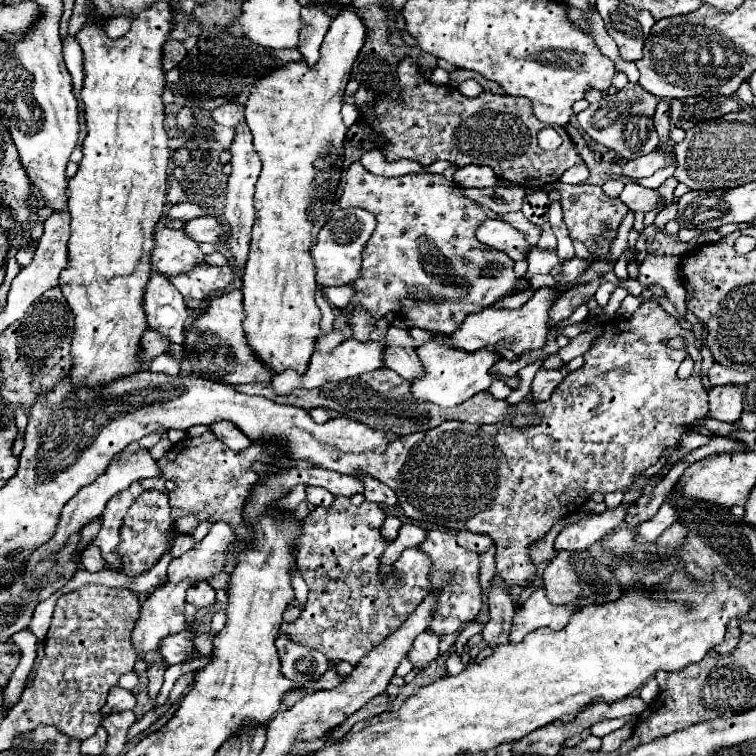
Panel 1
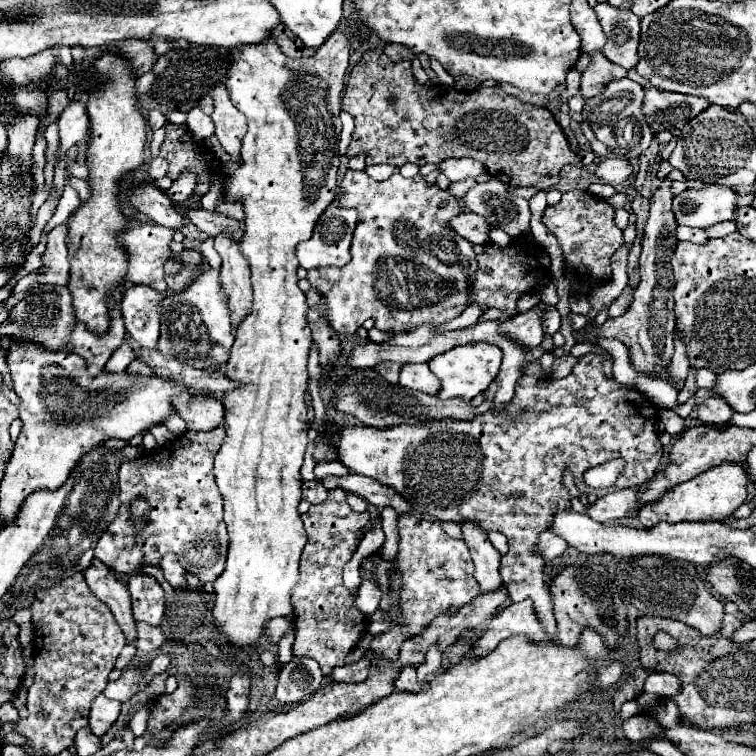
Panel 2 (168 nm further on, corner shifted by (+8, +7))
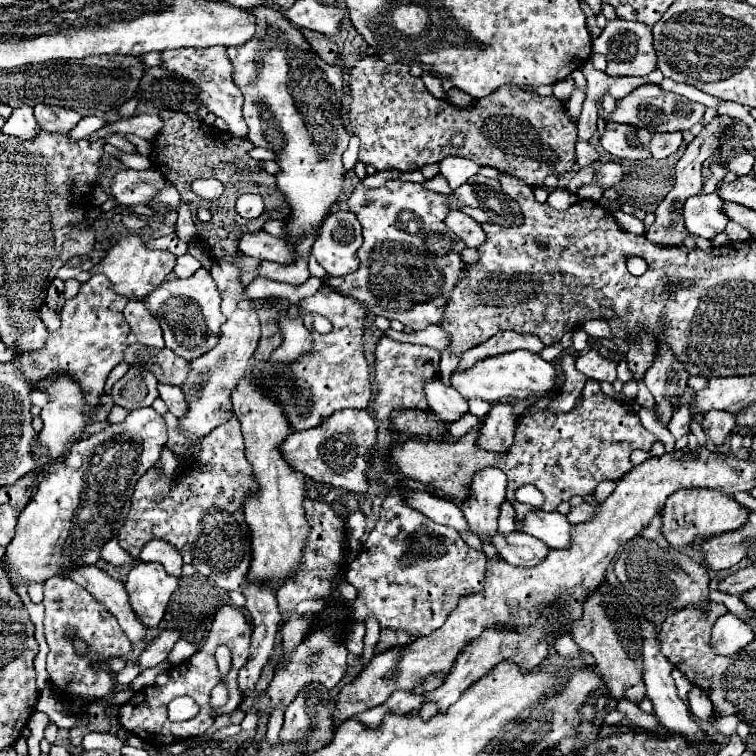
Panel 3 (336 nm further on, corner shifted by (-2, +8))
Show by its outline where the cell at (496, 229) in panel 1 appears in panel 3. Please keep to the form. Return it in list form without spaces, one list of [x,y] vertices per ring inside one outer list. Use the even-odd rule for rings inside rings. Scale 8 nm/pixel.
[[[452,210],[448,214],[446,226],[450,230],[454,230],[458,234],[458,238],[462,238],[470,248],[476,248],[476,246],[480,246],[480,244],[486,242],[486,234],[482,232],[482,226],[474,218],[466,216],[460,210]]]

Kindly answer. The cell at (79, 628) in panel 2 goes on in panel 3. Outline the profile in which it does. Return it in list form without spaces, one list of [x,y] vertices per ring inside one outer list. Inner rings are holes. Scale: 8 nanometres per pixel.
[[[54,576],[44,582],[44,634],[46,642],[50,646],[48,652],[48,674],[50,684],[64,702],[72,704],[74,708],[86,708],[92,702],[98,702],[100,698],[108,696],[114,686],[112,672],[108,670],[106,662],[110,658],[126,656],[132,650],[132,644],[128,636],[122,632],[114,616],[96,602],[82,586],[78,586],[74,580]],[[66,630],[74,630],[78,638],[82,638],[88,646],[86,654],[78,654],[74,646],[74,636],[66,636]],[[92,656],[98,656],[98,662],[92,662]]]

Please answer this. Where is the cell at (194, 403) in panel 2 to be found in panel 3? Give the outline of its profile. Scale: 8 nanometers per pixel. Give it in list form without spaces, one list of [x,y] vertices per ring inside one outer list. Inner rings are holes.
[[[158,384],[158,392],[160,392],[160,398],[166,402],[168,410],[182,418],[184,412],[186,412],[186,398],[182,396],[182,388],[178,386],[168,386],[168,384]]]

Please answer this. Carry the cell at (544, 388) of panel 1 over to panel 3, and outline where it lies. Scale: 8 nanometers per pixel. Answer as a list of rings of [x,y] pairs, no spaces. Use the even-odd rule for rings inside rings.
[[[588,350],[588,354],[582,354],[576,358],[576,368],[588,378],[594,378],[600,382],[614,382],[618,362],[604,358],[598,350]]]

